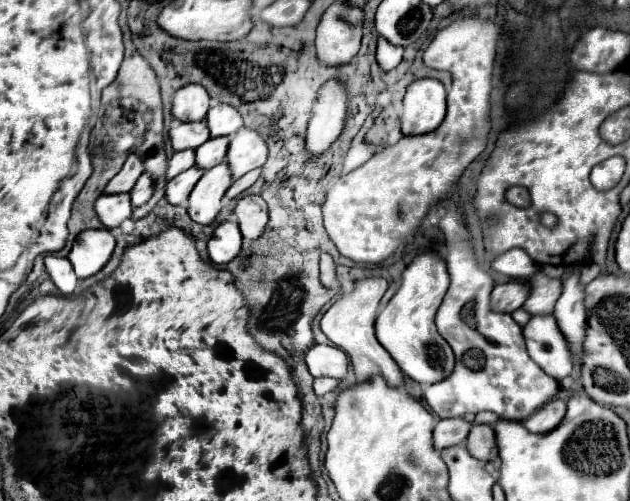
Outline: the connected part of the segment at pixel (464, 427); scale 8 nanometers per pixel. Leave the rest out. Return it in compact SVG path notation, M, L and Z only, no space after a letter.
M447 418L447 420L439 420L435 430L433 430L433 440L435 440L435 448L443 450L447 446L455 446L459 442L463 442L467 438L471 430L471 422L467 422L465 418Z

